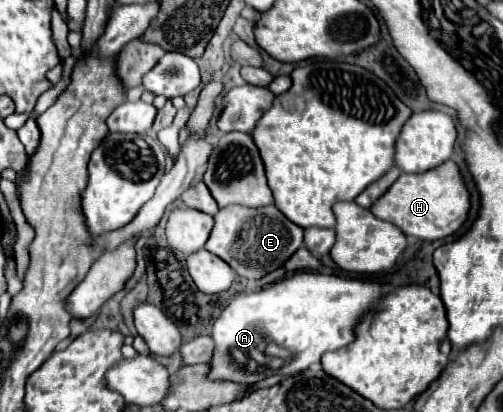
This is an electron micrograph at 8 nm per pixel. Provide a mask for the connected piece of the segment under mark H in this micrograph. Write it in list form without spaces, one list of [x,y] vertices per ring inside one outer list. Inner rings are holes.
[[[443,161],[425,173],[401,173],[401,177],[373,207],[369,207],[369,211],[387,223],[393,223],[405,235],[423,241],[437,241],[453,235],[465,223],[469,213],[469,191],[461,179],[459,167],[453,161]]]

